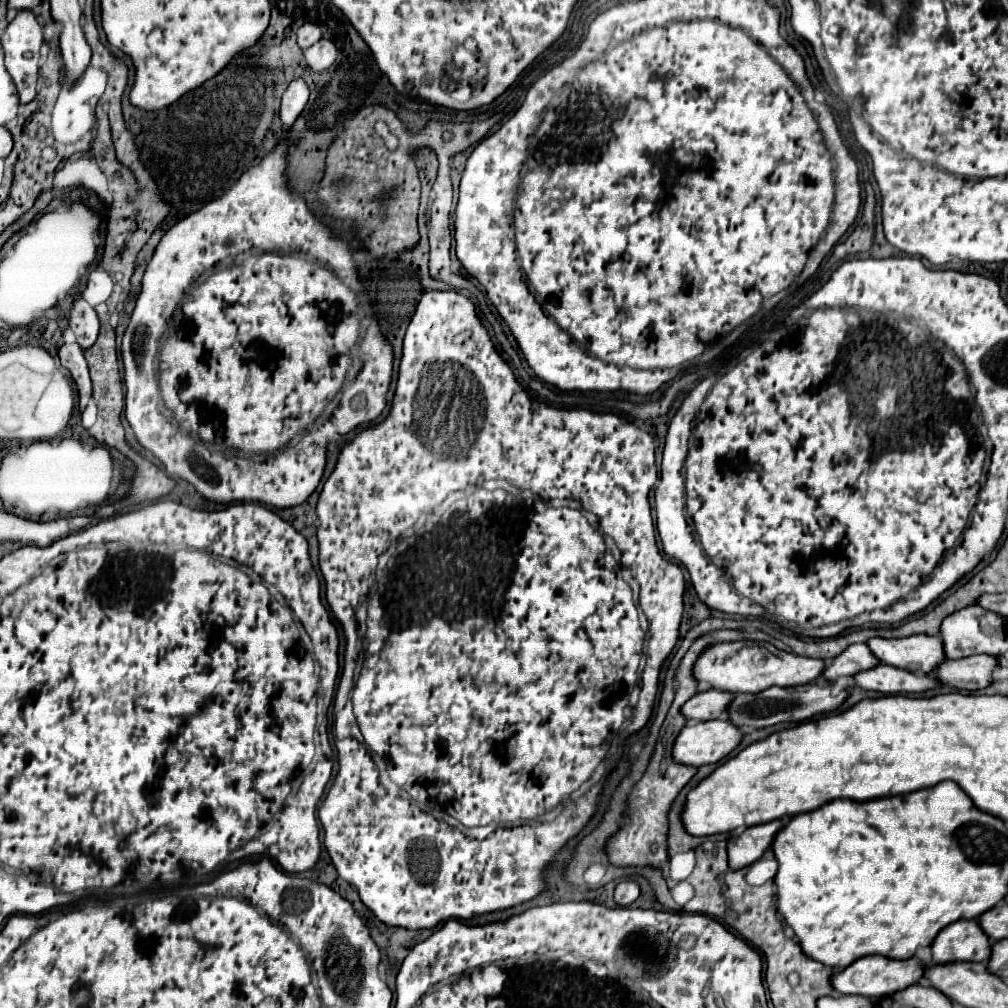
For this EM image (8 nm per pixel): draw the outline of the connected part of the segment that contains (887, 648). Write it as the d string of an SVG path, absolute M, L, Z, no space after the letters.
M908 636L908 638L872 638L868 640L868 646L876 654L876 658L884 664L904 668L908 672L914 672L918 676L932 674L944 656L944 646L938 636Z

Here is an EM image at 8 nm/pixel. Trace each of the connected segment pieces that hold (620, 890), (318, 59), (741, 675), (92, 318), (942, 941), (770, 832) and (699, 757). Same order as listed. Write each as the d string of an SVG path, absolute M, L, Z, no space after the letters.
M624 880L616 886L616 892L614 892L614 900L620 904L620 906L630 906L636 898L640 896L640 884L634 882L634 880Z
M324 38L318 40L314 46L310 46L308 50L304 50L304 60L306 60L308 68L314 72L322 72L322 70L330 68L334 64L336 56L338 56L336 46Z
M738 642L738 644L716 644L712 648L708 648L696 662L694 666L694 676L700 682L710 684L712 688L720 688L720 690L728 690L728 692L752 692L758 694L764 688L770 686L780 686L780 688L790 688L796 684L808 684L814 682L822 676L826 664L822 660L814 660L814 658L804 658L798 654L788 654L782 650L770 650L758 644L746 644L746 642Z
M82 298L76 300L74 308L72 308L72 318L70 318L70 328L74 330L76 334L76 340L78 344L86 350L90 348L96 338L98 338L98 316L96 316L96 310L84 302Z
M978 920L954 922L946 926L932 944L932 964L950 962L986 962L992 944Z
M772 820L768 824L756 824L728 840L728 860L730 868L746 868L762 858L762 854L772 846L772 836L780 832L782 820Z
M728 720L688 724L674 742L674 758L680 764L704 766L724 760L744 738L744 732Z

